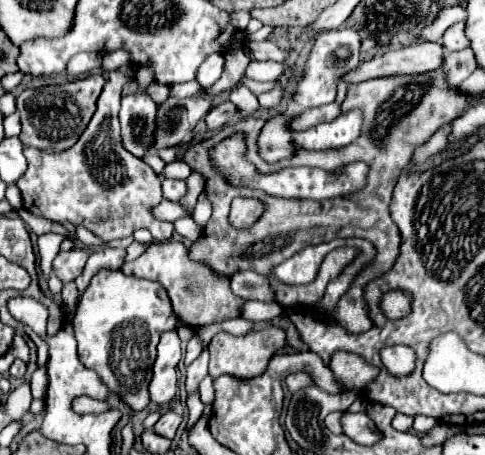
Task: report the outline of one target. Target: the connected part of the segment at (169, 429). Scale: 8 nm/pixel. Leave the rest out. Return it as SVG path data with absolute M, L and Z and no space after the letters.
M165 412L165 414L161 414L161 418L157 420L157 424L153 426L153 430L157 432L157 434L161 434L161 436L165 436L165 438L173 438L175 436L175 432L177 432L177 428L179 428L179 424L181 424L181 416L179 414L175 414L175 412Z

